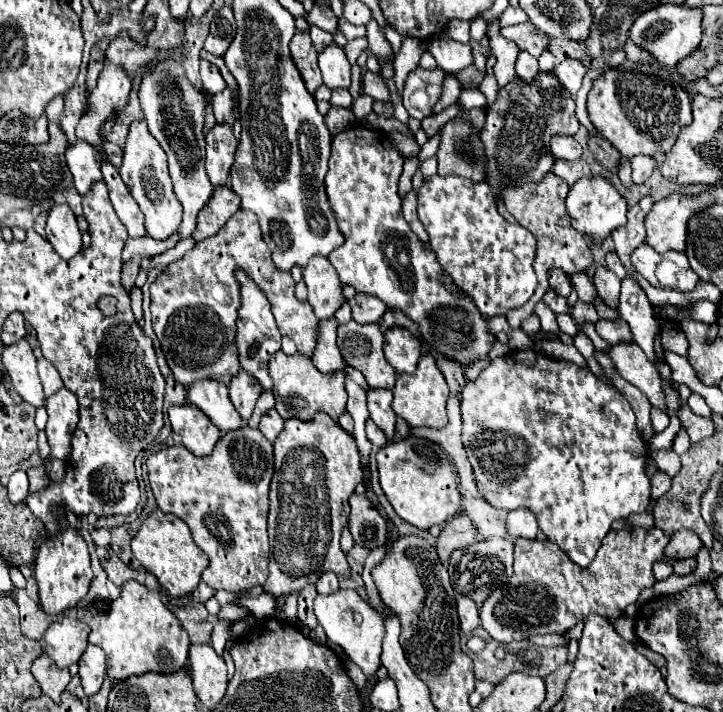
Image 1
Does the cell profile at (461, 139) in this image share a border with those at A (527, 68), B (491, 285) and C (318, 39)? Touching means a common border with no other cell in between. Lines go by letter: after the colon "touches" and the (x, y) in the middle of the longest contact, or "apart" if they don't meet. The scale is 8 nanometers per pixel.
A: apart
B: touches (461, 176)
C: apart

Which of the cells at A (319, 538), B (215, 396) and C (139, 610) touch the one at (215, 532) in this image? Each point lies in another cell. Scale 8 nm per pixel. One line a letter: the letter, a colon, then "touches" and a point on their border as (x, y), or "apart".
A: touches (267, 514)
B: touches (234, 429)
C: apart

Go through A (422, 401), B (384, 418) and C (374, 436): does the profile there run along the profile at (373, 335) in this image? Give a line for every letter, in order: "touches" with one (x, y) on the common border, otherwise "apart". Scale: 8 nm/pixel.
A: touches (394, 382)
B: touches (380, 388)
C: apart

